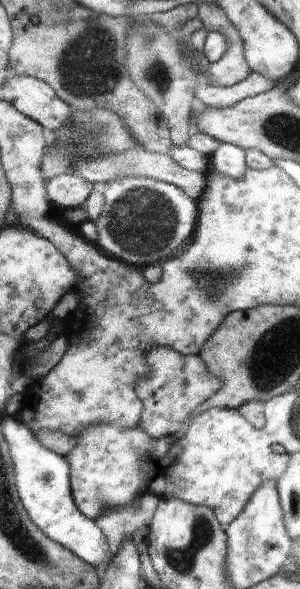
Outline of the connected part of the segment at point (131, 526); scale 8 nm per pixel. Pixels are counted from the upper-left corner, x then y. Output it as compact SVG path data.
M153 494L141 496L139 504L133 504L133 508L117 508L117 512L109 512L109 516L101 516L101 520L97 520L99 530L113 548L113 557L121 552L121 548L133 538L135 532L152 523L160 500Z

